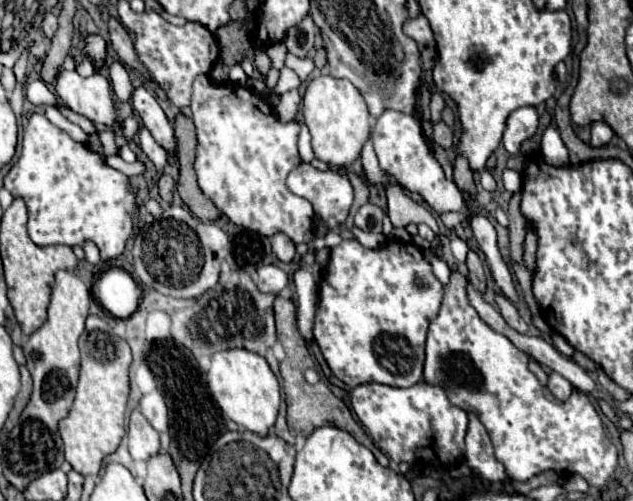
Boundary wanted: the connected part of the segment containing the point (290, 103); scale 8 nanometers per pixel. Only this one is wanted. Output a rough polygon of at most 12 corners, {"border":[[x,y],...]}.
{"border":[[289,90],[281,96],[277,116],[283,118],[297,116],[301,94]]}

